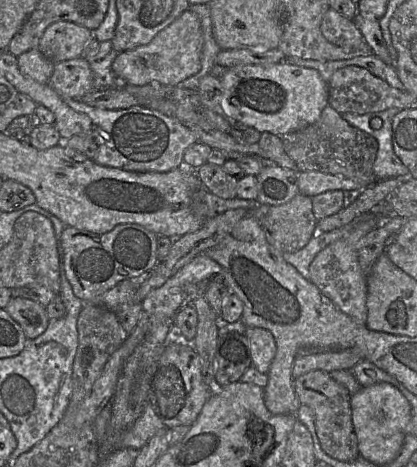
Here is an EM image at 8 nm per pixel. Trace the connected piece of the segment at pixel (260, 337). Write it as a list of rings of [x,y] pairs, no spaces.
[[[248,328],[245,335],[250,341],[252,365],[267,374],[276,355],[277,346],[272,333],[264,328]]]

